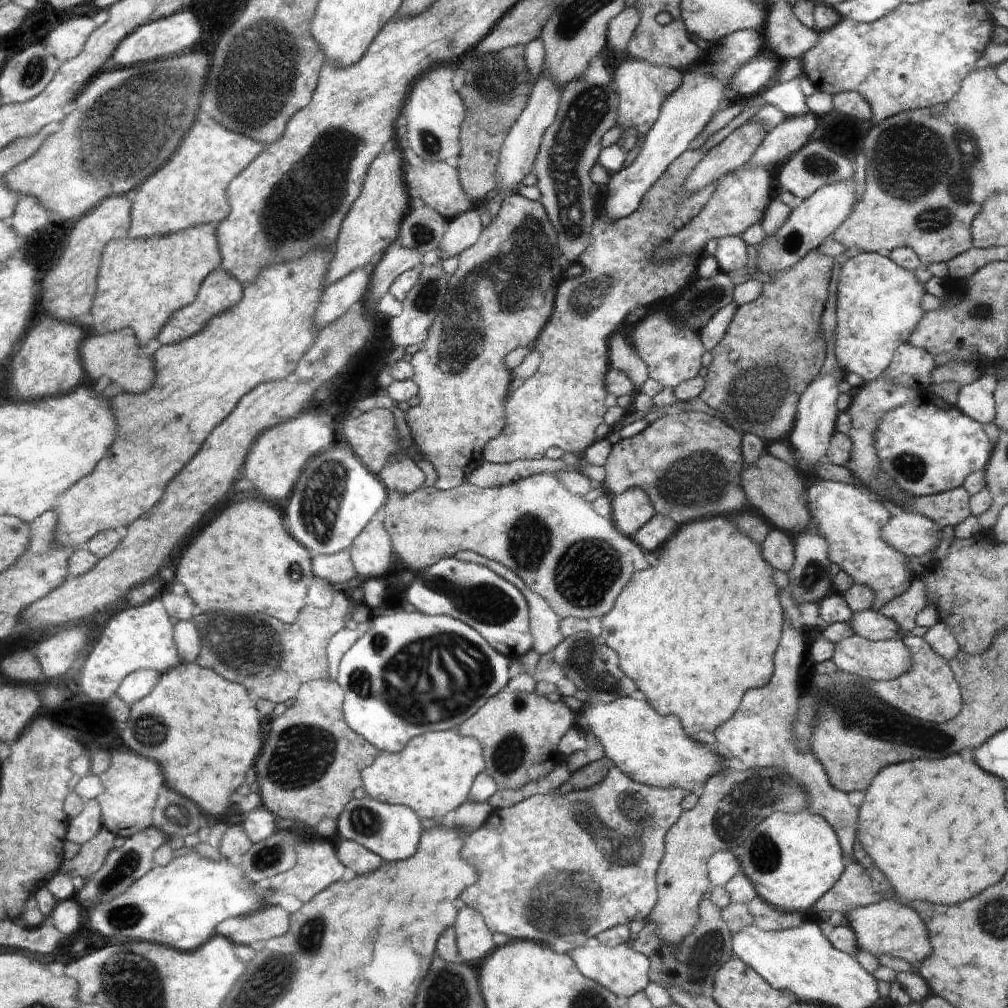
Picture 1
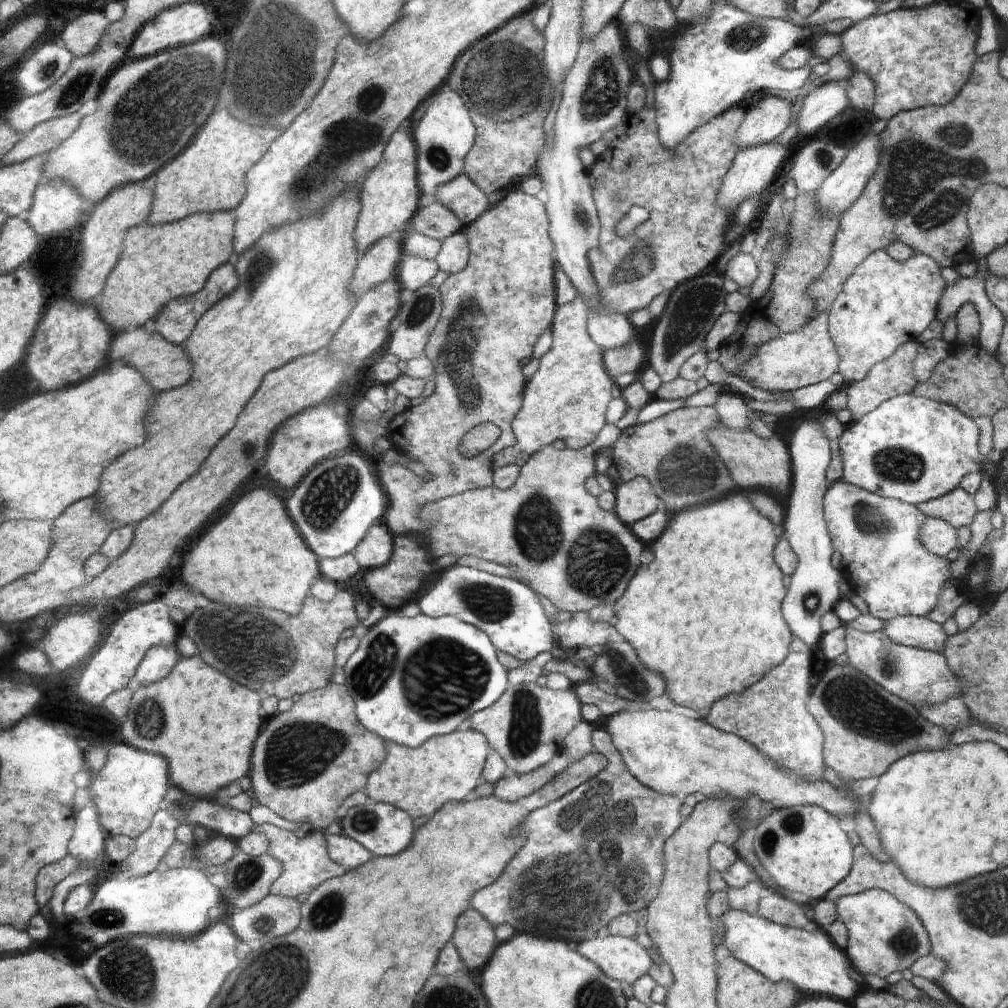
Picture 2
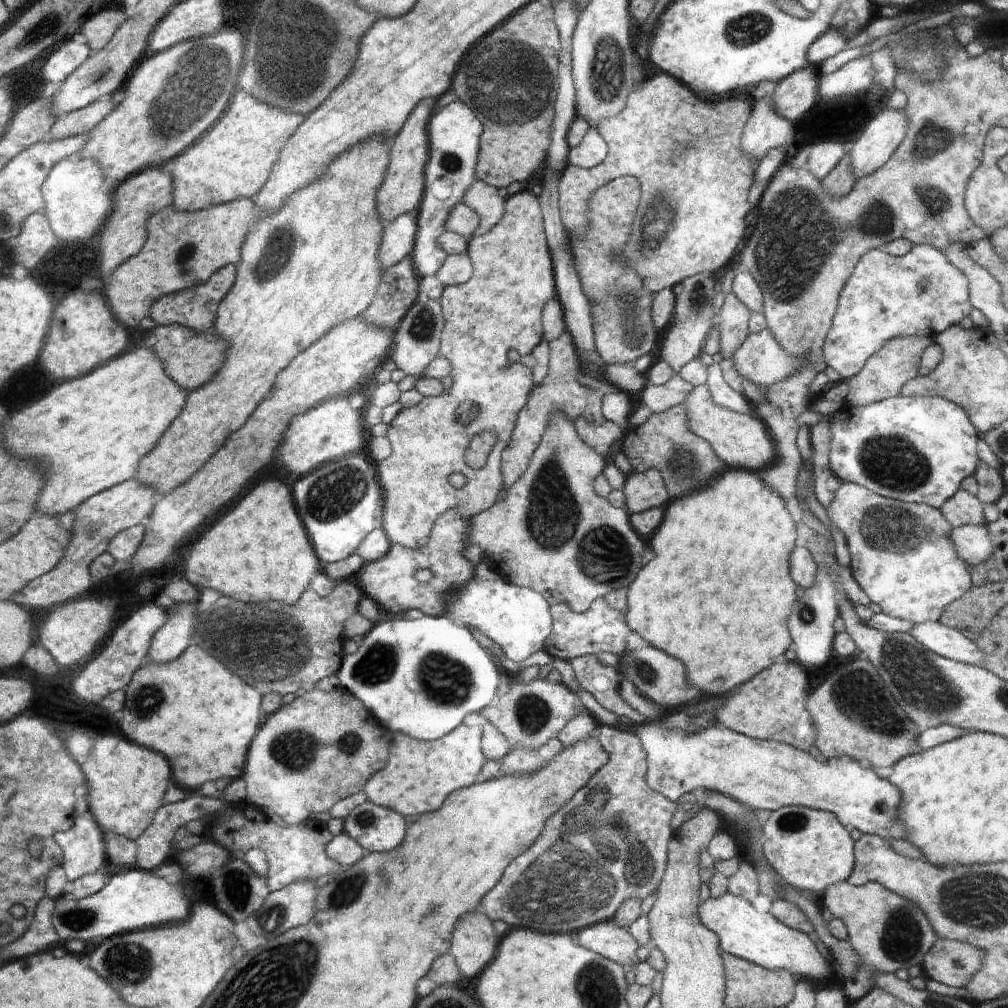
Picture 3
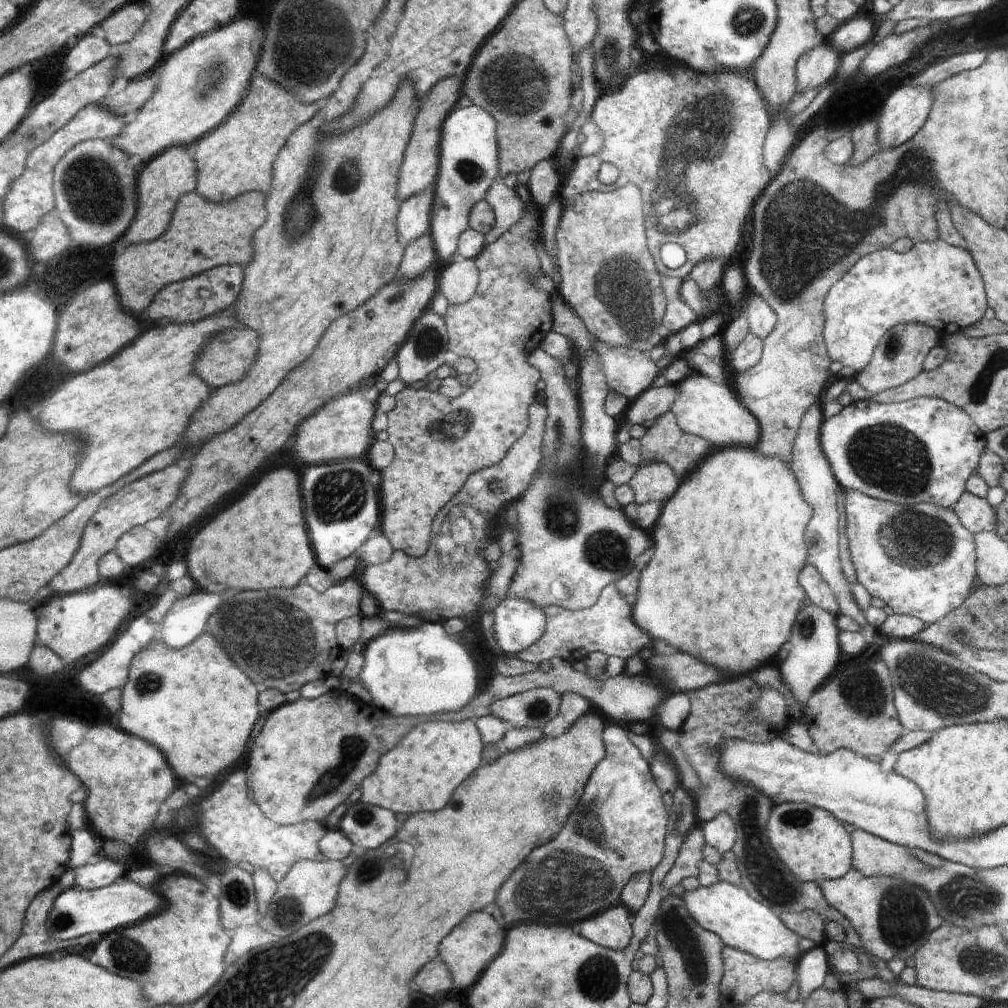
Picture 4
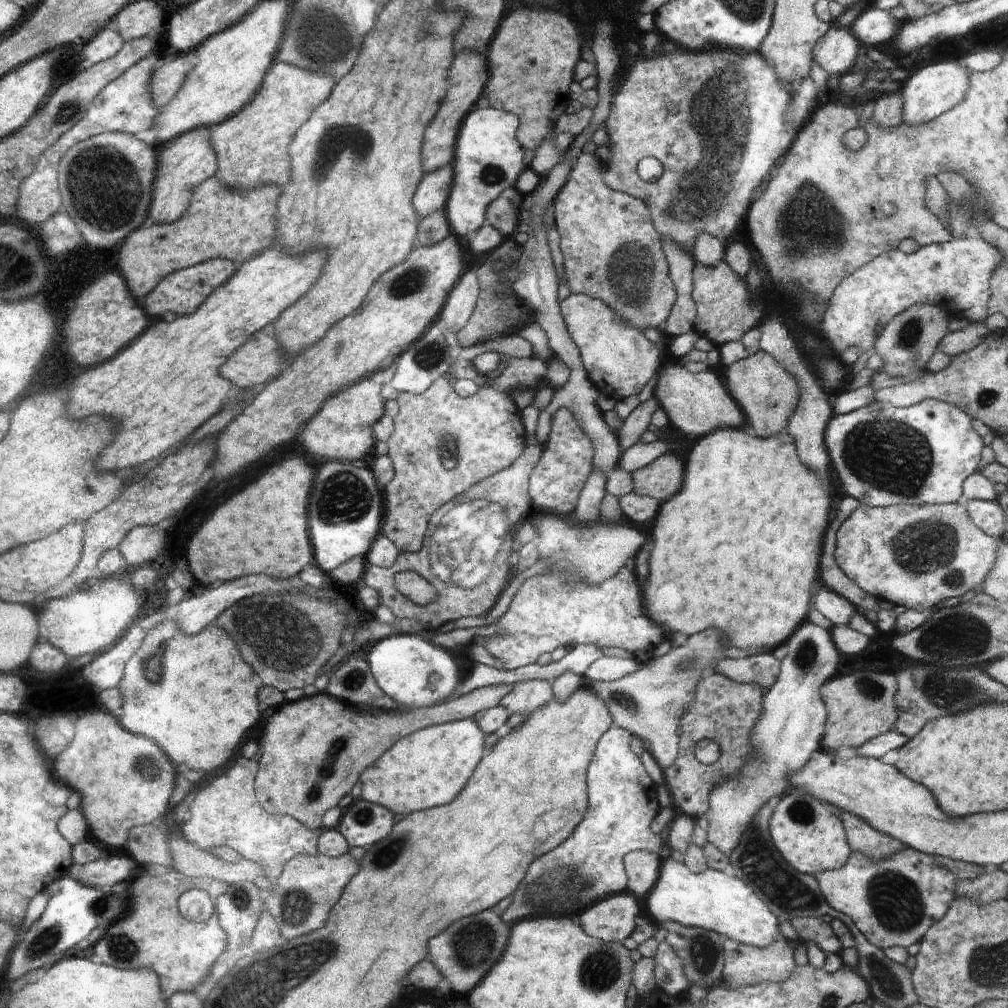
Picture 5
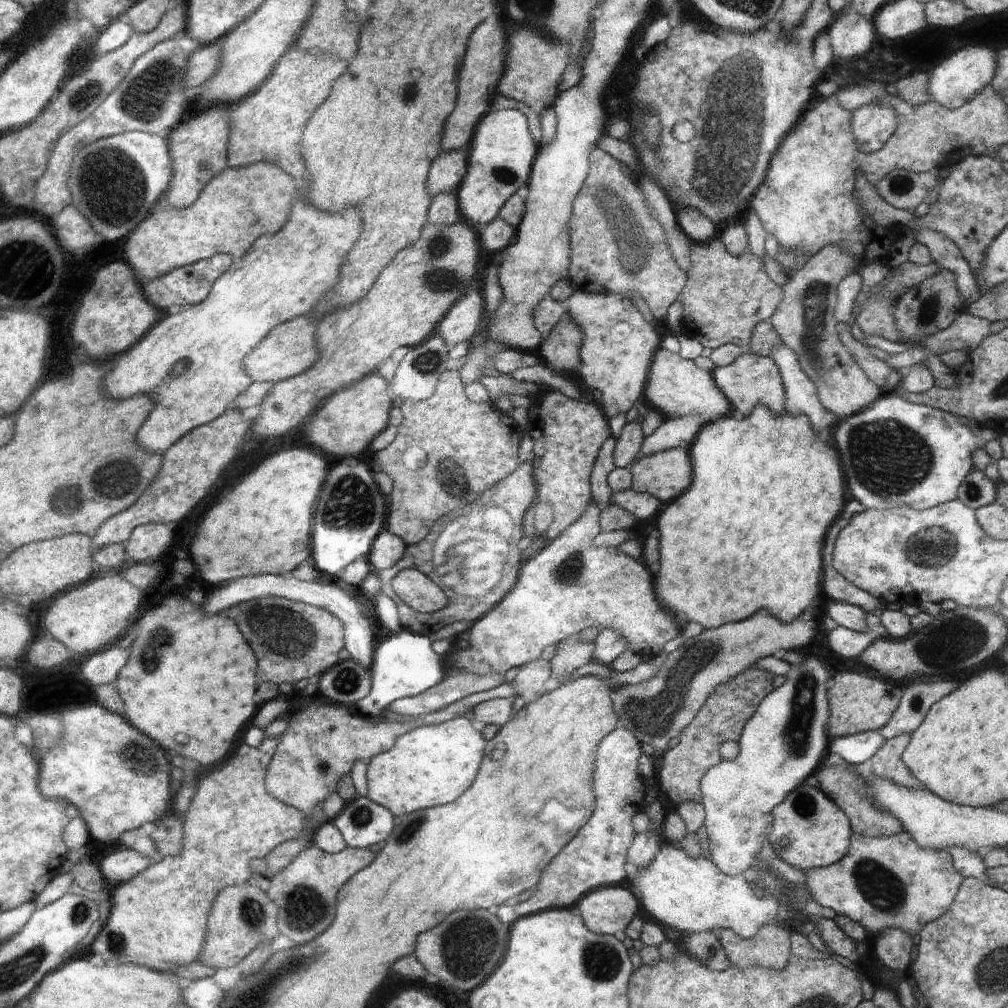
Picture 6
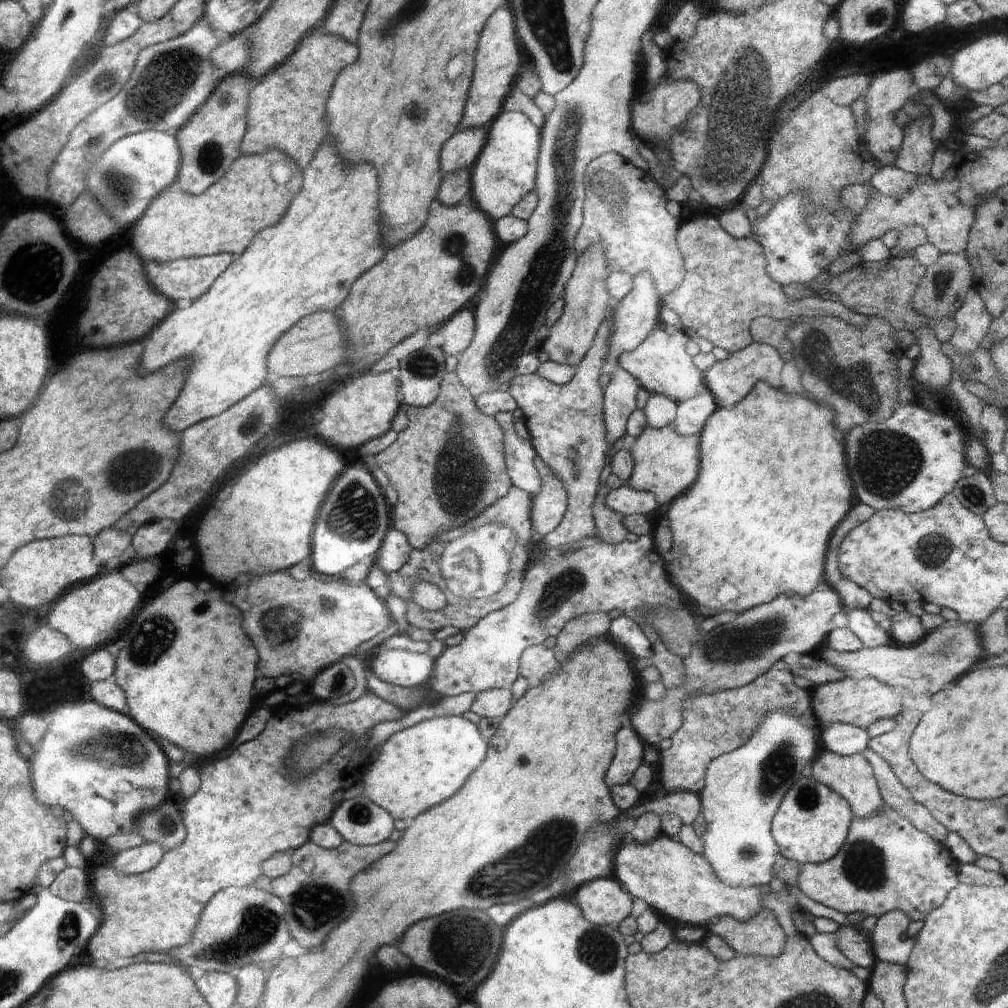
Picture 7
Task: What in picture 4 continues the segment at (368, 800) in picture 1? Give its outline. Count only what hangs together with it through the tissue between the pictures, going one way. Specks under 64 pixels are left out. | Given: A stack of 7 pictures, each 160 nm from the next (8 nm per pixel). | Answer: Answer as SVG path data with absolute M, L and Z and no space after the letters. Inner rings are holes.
M351 803L339 821L338 829L352 845L370 851L396 834L396 816L392 811L375 805Z

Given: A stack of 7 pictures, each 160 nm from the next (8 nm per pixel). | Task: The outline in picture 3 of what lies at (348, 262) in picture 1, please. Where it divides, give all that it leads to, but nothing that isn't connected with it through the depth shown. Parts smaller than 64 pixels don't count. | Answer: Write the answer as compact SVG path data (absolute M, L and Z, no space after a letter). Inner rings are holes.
M428 100L424 106L419 106L412 114L406 125L393 139L390 148L390 164L384 176L383 186L380 186L376 194L376 210L378 216L384 222L392 222L400 217L400 214L414 212L422 199L422 188L424 188L424 168L430 161L430 139L428 138L428 120L430 120L432 108L428 106Z

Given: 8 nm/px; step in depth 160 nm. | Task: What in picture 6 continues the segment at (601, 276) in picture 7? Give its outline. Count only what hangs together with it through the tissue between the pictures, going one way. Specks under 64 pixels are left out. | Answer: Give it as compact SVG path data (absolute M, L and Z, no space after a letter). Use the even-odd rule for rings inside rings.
M565 314L551 334L545 338L537 354L549 367L552 367L552 370L566 373L566 370L579 367L582 340L584 334L580 326L574 324Z

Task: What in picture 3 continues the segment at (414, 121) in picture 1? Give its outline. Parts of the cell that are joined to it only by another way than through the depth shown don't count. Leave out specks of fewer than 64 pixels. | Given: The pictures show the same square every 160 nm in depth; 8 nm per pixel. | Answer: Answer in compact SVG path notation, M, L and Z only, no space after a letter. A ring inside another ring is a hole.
M456 100L432 114L428 120L428 138L430 139L430 161L427 165L426 186L423 205L417 215L418 232L414 240L414 250L410 258L414 260L416 274L423 279L432 276L442 269L449 256L440 248L438 238L447 232L446 220L456 204L463 203L464 194L475 182L476 158L480 153L480 138L483 135L483 124L476 118L475 112Z

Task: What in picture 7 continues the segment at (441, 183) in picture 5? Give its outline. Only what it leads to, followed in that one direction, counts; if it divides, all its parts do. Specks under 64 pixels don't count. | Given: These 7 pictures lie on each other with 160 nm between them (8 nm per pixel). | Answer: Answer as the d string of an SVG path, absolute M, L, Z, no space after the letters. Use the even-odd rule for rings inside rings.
M488 126L458 129L444 144L439 159L442 174L474 164L484 148Z

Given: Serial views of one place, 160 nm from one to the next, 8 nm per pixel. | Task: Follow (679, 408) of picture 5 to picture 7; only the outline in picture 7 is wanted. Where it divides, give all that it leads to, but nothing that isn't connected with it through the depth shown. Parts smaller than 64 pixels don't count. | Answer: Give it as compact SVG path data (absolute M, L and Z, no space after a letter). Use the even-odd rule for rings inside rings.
M656 327L651 330L638 348L620 354L619 365L637 378L641 386L651 394L662 393L676 403L687 401L699 393L700 386L702 386L702 372L696 368L692 358L684 350L686 342L688 342L688 335L685 335L681 329L668 334L666 327Z

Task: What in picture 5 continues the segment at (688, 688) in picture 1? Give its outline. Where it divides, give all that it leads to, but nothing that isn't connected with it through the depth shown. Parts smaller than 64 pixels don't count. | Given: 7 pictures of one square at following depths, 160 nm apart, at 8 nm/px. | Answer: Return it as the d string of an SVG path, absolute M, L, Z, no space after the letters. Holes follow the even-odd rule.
M742 427L721 428L704 435L691 445L684 485L670 501L660 504L658 516L655 518L652 530L654 542L649 558L650 578L646 582L645 593L648 614L660 625L682 630L684 634L696 634L706 628L722 628L732 638L727 648L728 646L738 648L765 646L770 651L770 648L776 647L778 642L782 644L782 640L786 640L808 614L810 598L812 598L812 582L818 574L818 560L822 552L820 544L828 526L828 508L830 508L828 484L830 482L820 478L818 474L814 474L800 462L795 440L786 430L766 438L752 438L752 436L752 434L748 436L748 432Z

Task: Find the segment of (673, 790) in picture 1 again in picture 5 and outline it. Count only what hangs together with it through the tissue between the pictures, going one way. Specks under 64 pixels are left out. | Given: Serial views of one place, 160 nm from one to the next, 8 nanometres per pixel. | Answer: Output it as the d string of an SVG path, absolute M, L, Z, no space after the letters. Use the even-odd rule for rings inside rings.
M612 727L600 737L600 750L595 750L596 762L588 766L587 790L592 790L592 810L587 810L582 826L576 828L562 845L558 845L550 853L544 854L536 866L532 866L532 874L524 878L524 886L514 894L514 904L510 904L502 918L512 924L522 918L532 916L572 916L580 910L588 908L594 902L613 895L626 888L626 872L624 872L624 856L632 851L645 850L658 854L662 840L659 834L650 832L650 822L658 812L656 786L646 774L640 758L630 750L630 734L626 729Z

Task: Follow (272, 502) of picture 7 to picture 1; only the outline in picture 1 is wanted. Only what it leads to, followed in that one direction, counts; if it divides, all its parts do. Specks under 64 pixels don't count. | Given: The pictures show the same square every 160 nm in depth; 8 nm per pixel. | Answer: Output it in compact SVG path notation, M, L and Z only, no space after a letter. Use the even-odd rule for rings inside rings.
M254 498L242 500L222 512L202 534L194 540L192 548L186 552L178 578L190 588L190 594L204 610L224 610L242 614L268 614L282 622L294 622L304 606L308 586L312 584L310 556L304 546L300 546L282 528L282 516L264 500Z

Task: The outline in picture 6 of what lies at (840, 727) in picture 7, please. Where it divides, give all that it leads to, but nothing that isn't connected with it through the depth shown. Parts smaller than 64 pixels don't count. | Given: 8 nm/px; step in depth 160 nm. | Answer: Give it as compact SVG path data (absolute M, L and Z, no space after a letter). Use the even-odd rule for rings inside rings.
M879 731L862 732L833 738L829 753L840 754L849 766L863 767L884 744L886 738Z

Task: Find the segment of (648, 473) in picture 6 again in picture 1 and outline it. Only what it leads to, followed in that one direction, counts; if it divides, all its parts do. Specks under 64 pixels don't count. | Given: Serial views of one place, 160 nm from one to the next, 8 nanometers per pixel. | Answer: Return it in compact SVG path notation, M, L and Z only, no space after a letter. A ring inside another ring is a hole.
M632 487L611 497L611 520L627 537L632 537L657 513L654 512L655 507L648 494L641 488Z

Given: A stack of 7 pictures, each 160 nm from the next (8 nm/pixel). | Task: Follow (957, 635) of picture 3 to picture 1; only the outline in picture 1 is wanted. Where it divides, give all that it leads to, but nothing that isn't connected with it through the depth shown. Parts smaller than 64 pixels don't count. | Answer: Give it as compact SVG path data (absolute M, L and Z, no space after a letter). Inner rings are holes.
M872 609L853 614L850 623L852 623L856 635L873 641L889 641L899 638L897 622Z

